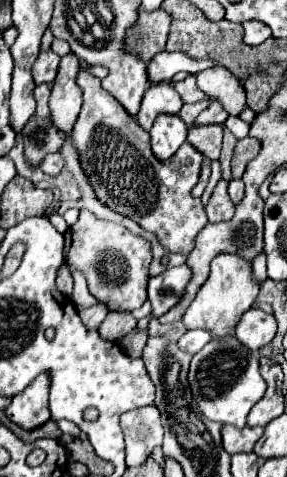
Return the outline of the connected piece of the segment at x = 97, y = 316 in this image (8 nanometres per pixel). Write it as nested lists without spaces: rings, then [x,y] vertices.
[[[97,302],[95,306],[89,306],[89,308],[79,310],[79,316],[81,316],[81,320],[83,320],[83,324],[85,324],[87,328],[97,330],[97,328],[99,328],[99,324],[105,320],[107,312],[109,312],[109,310],[107,310],[107,306],[105,306],[105,304],[101,304],[101,302]]]

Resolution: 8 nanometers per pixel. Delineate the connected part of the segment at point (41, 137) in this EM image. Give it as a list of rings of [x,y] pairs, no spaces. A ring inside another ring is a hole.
[[[41,84],[33,92],[37,110],[31,120],[23,126],[23,142],[25,142],[25,160],[31,168],[39,168],[43,158],[51,152],[59,152],[67,134],[57,130],[51,122],[49,112],[49,86]]]

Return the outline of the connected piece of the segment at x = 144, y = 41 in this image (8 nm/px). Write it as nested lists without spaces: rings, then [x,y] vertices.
[[[139,6],[137,24],[133,24],[125,34],[126,50],[139,55],[143,62],[151,60],[151,56],[165,50],[165,40],[169,36],[171,16],[165,10],[145,12]]]

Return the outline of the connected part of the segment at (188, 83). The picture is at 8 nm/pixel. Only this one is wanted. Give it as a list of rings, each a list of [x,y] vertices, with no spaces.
[[[194,75],[187,76],[183,82],[171,82],[171,86],[179,92],[183,102],[201,102],[201,100],[207,100],[207,96],[199,90]]]

